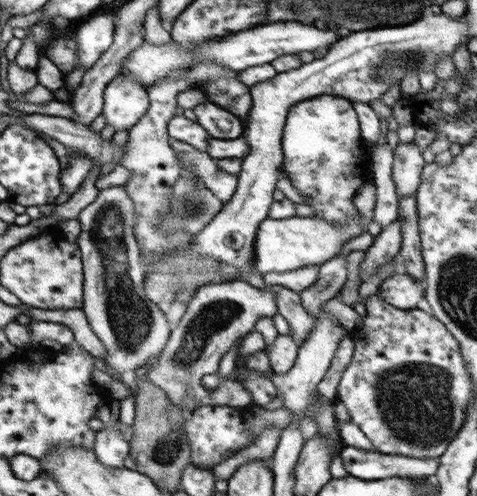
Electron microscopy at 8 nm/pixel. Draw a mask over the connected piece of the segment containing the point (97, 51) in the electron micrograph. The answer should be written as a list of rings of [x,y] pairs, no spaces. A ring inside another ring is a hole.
[[[101,9],[100,13],[90,15],[86,21],[78,24],[75,34],[79,66],[92,67],[113,44],[113,39],[116,37],[116,13],[105,12]]]

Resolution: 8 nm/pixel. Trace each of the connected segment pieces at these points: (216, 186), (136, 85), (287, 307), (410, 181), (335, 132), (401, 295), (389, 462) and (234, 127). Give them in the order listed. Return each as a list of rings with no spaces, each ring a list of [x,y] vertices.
[[[171,139],[170,142],[178,160],[182,160],[182,166],[190,167],[199,176],[204,186],[222,203],[226,204],[232,199],[238,184],[237,176],[221,173],[215,159],[208,152],[196,150],[181,140]]]
[[[118,73],[118,75],[106,85],[103,94],[102,114],[106,119],[106,127],[112,127],[116,133],[124,131],[124,129],[129,131],[139,120],[144,118],[148,110],[149,93],[141,82],[137,82],[137,80],[133,80],[133,78],[127,78],[127,76]]]
[[[270,285],[273,290],[278,313],[286,318],[290,326],[290,338],[299,346],[308,340],[308,334],[312,334],[318,317],[309,314],[303,307],[300,293],[294,292],[282,285]]]
[[[413,141],[399,144],[393,155],[391,173],[397,198],[415,194],[421,183],[423,166],[427,164],[422,158],[422,153]]]
[[[320,95],[293,104],[287,114],[281,145],[288,178],[300,196],[309,198],[309,205],[316,211],[314,217],[343,224],[359,215],[353,198],[365,180],[364,169],[369,157],[361,152],[359,120],[352,102],[341,96]]]
[[[404,272],[384,279],[380,283],[378,293],[388,304],[402,310],[410,310],[416,308],[418,301],[425,296],[425,289],[424,284]]]
[[[342,446],[338,452],[349,476],[359,480],[384,480],[386,478],[428,478],[438,470],[438,458],[410,458],[384,454],[376,450],[368,452],[353,446]]]
[[[206,101],[197,104],[193,108],[196,114],[196,122],[201,124],[205,132],[213,138],[220,140],[234,140],[243,135],[244,124],[231,112],[217,104]]]

